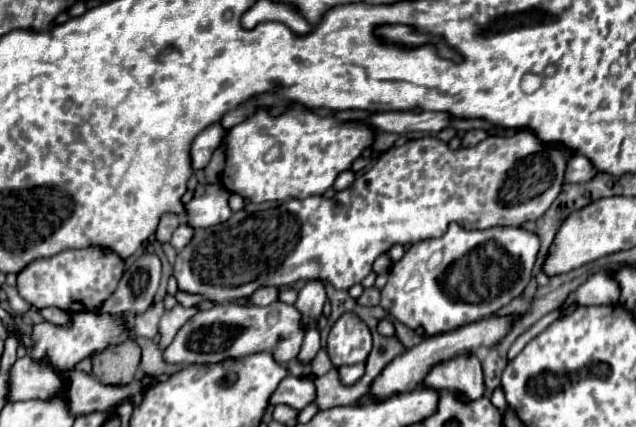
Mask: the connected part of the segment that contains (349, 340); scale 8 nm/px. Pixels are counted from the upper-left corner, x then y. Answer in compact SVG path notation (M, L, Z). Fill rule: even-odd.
M345 313L333 325L327 339L327 353L335 367L363 363L371 351L369 327L353 313Z

